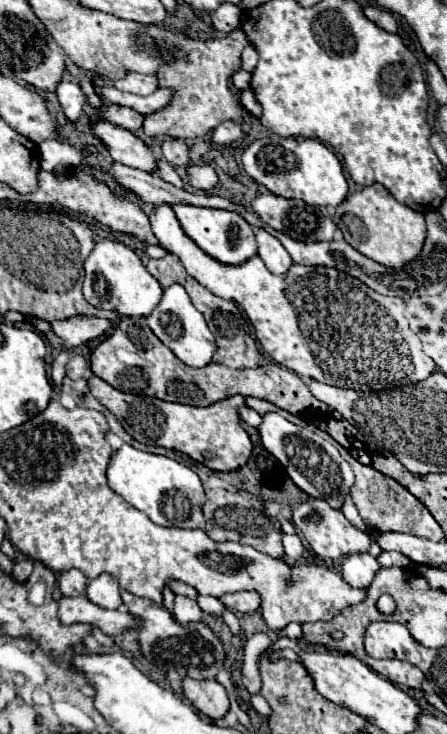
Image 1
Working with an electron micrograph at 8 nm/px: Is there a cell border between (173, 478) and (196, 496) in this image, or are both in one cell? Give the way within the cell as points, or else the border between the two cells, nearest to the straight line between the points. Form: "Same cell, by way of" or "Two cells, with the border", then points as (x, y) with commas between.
Same cell, by way of (187, 485)

